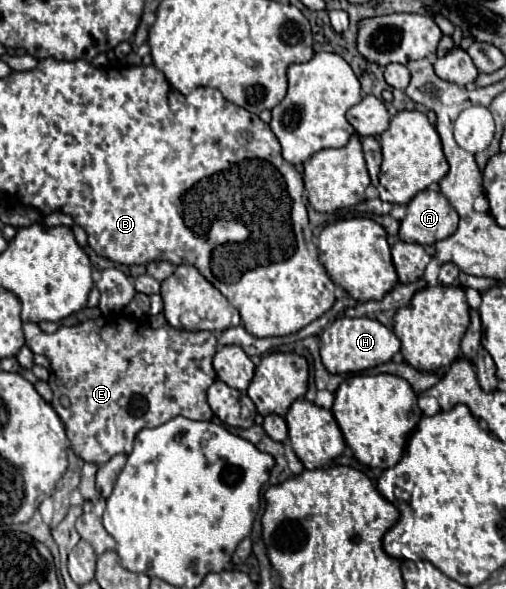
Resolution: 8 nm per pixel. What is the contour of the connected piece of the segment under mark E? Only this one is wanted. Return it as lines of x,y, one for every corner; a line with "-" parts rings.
100,317
100,319
90,319
90,321
84,321
76,327
64,327
60,325
54,333
44,333
36,323
24,323
24,335
26,335
26,345
30,347
32,353
40,353
40,355
46,355
48,361
50,361
50,379
48,379
48,385
52,387
52,393
54,393
54,399
52,399
52,407
54,411
58,413
58,417
62,419
64,427
66,427
66,435
72,443
72,449
78,457
82,457
86,463
96,463
96,465
102,465
106,463
110,457
114,457
116,453
124,453
128,455
132,451
132,443
134,443
134,437
140,429
144,427
158,427
166,421
170,421
172,417
188,417
188,419
196,419
196,421
210,421
212,419
212,409
206,401
206,391
208,387
216,381
216,373
214,373
214,367
212,367
212,359
218,351
218,339
214,337
214,333
210,331
198,331
198,333
190,333
190,331
182,331
182,329
174,329
170,325
164,325
160,329
152,329
148,325
142,325
142,323
136,323
134,319
130,317

